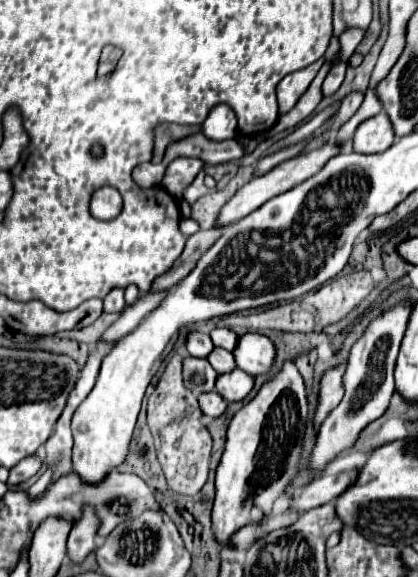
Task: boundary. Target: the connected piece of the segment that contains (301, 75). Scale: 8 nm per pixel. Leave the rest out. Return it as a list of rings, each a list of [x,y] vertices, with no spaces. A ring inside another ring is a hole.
[[[323,58],[313,62],[305,70],[299,70],[299,72],[285,76],[277,84],[277,102],[279,102],[279,106],[283,106],[283,100],[285,100],[285,112],[289,112],[297,104],[297,100],[309,88],[309,84],[313,82],[313,78],[315,78],[321,66],[323,66]]]

